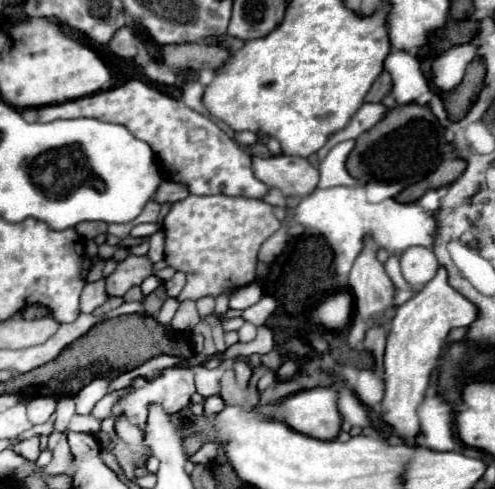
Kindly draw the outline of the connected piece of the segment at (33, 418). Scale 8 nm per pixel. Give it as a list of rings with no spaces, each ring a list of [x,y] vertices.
[[[34,398],[28,404],[28,418],[32,424],[44,424],[50,420],[54,408],[56,408],[56,402],[52,398]]]

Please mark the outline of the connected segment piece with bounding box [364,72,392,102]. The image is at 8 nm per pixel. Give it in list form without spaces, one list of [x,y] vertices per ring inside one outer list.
[[[382,72],[382,74],[376,78],[376,82],[372,84],[372,88],[370,88],[370,92],[366,94],[364,102],[380,102],[380,100],[390,92],[390,88],[392,88],[392,80],[390,80],[390,76],[388,76],[386,72]]]

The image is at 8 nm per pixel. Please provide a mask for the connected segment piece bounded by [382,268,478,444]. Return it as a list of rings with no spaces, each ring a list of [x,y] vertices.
[[[440,268],[436,276],[414,294],[414,298],[396,308],[394,318],[390,322],[384,352],[386,390],[382,400],[384,406],[382,418],[392,426],[392,430],[404,444],[414,444],[420,432],[418,408],[424,400],[430,374],[440,358],[440,348],[448,332],[456,326],[470,326],[476,318],[478,318],[476,306],[448,284],[448,274],[444,268]]]

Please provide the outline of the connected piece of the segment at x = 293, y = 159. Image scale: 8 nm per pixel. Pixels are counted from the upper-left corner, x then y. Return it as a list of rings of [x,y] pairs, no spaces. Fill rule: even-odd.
[[[252,156],[252,172],[270,188],[278,188],[284,196],[306,196],[318,184],[318,170],[300,156]]]

